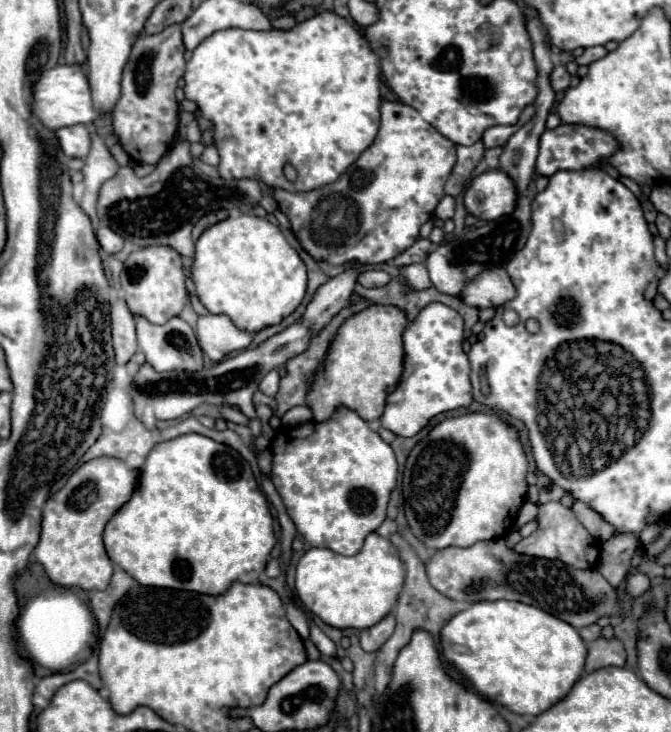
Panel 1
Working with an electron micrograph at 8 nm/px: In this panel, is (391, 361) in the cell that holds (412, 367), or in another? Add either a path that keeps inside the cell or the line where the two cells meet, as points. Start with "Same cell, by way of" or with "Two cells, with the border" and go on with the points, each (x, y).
Two cells, with the border (386, 401), (390, 392), (397, 388), (399, 377), (401, 377), (404, 361), (402, 332), (405, 331), (407, 325)

